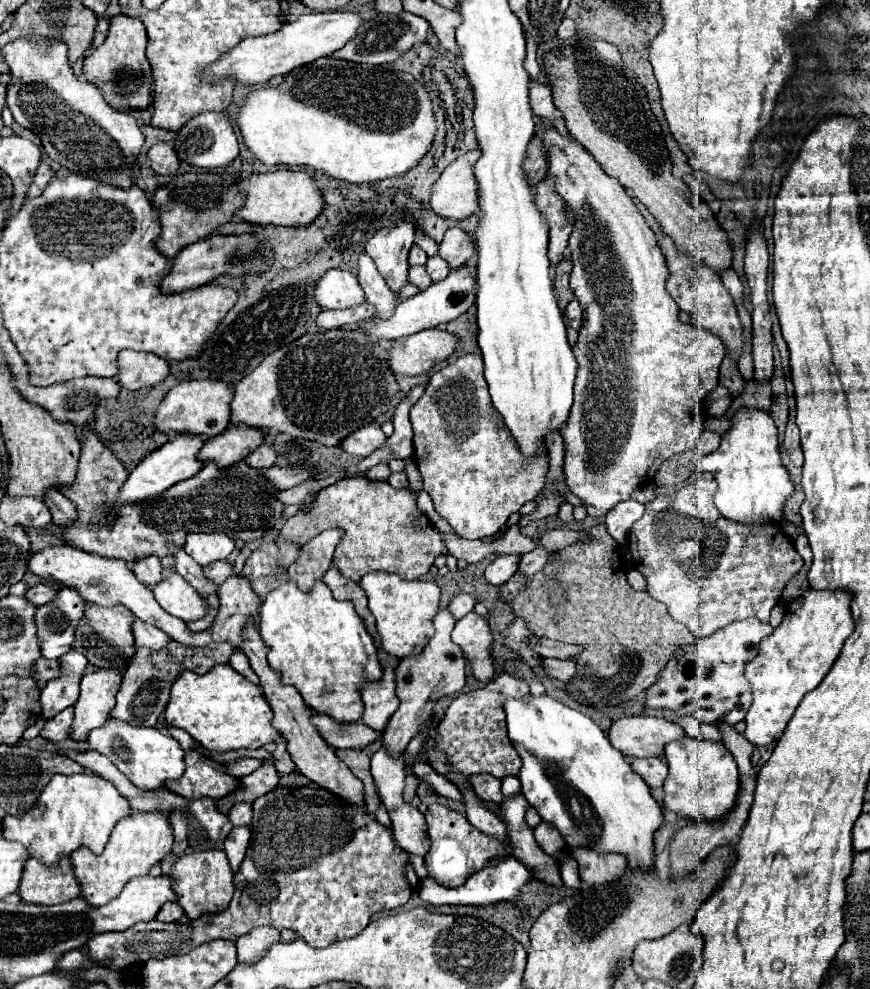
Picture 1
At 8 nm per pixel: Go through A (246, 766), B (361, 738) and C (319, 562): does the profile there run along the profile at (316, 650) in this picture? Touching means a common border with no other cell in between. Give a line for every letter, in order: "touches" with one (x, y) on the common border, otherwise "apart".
A: apart
B: touches (334, 720)
C: touches (300, 588)

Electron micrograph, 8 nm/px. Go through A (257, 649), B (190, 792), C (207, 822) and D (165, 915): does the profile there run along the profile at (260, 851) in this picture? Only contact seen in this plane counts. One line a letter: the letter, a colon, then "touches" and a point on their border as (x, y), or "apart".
A: touches (339, 797)
B: apart
C: apart
D: touches (166, 923)

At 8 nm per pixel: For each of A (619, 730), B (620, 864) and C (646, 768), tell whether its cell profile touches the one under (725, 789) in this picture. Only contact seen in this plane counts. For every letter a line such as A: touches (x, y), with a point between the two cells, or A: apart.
A: touches (669, 743)
B: apart
C: touches (667, 770)

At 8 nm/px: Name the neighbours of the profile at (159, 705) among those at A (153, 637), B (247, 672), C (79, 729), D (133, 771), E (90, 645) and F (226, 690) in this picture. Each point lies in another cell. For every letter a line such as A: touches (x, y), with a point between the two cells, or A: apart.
A: touches (154, 650)
B: touches (230, 657)
C: touches (116, 695)
D: touches (130, 724)
E: touches (130, 661)
F: touches (194, 673)

